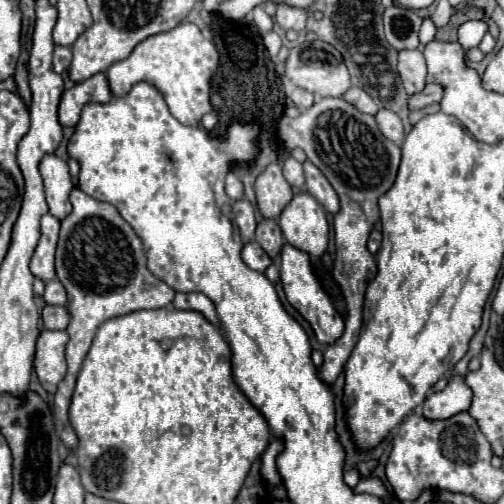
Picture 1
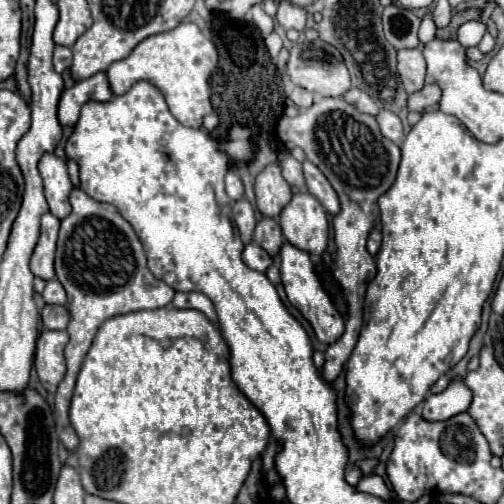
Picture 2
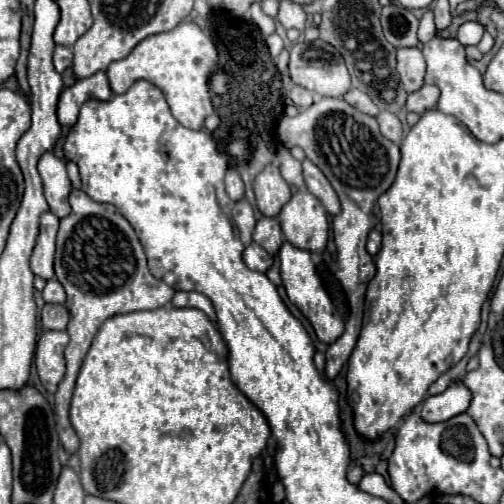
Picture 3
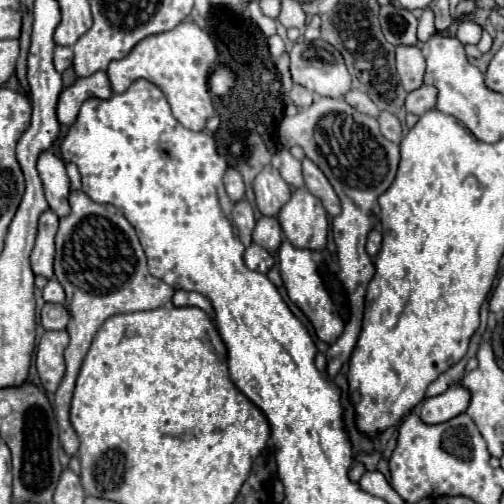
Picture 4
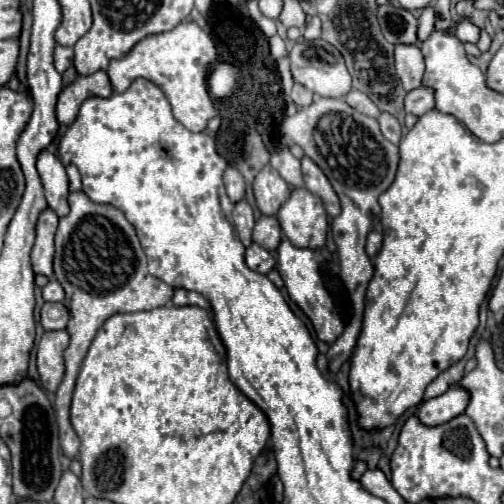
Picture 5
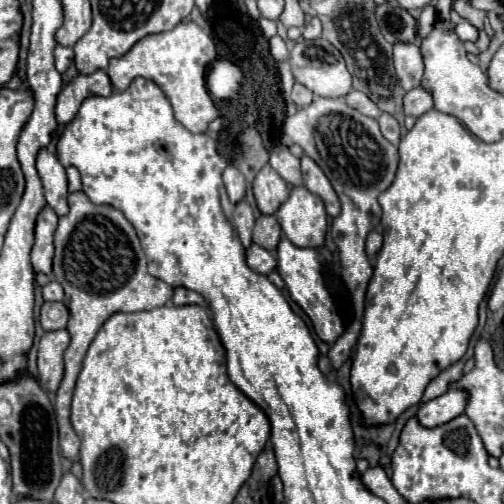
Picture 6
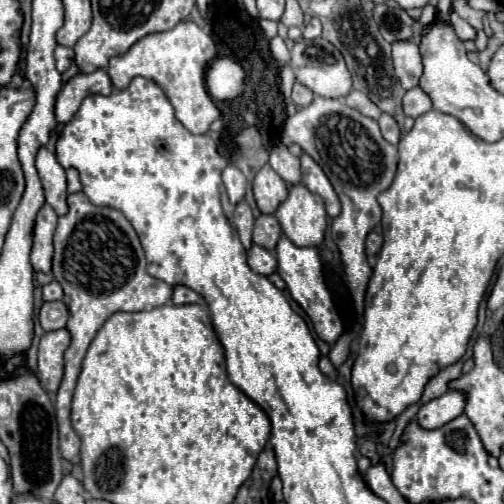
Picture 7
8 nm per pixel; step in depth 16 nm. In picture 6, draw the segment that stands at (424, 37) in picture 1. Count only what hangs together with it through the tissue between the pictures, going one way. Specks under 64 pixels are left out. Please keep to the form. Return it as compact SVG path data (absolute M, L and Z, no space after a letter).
M432 6L424 8L424 10L422 10L422 16L418 18L418 36L420 36L420 40L424 40L424 38L432 32L432 28L434 28L434 20L436 20L434 8L432 8Z

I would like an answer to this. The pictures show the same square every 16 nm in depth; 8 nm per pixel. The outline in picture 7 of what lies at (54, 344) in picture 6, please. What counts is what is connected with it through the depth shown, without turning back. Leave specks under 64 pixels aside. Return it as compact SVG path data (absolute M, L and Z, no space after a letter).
M68 330L46 332L38 344L37 376L44 390L56 392L64 376L64 350L70 344Z

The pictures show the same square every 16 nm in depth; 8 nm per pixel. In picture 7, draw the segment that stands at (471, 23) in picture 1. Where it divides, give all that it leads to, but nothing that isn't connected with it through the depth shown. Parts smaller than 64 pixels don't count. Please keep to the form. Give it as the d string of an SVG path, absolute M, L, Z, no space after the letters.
M452 12L450 22L452 22L452 26L454 26L454 30L456 30L456 34L458 34L460 40L476 40L476 28L472 28L472 26L470 26L466 20L462 20L456 12Z

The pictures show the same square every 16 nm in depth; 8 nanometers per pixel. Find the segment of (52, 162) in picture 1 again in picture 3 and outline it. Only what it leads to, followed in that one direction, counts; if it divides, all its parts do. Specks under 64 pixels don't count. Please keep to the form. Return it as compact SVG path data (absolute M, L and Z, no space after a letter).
M46 152L40 162L38 162L38 172L44 180L44 194L50 206L50 212L56 214L58 218L68 216L70 204L68 204L68 194L72 190L68 172L66 172L66 162L52 152Z

